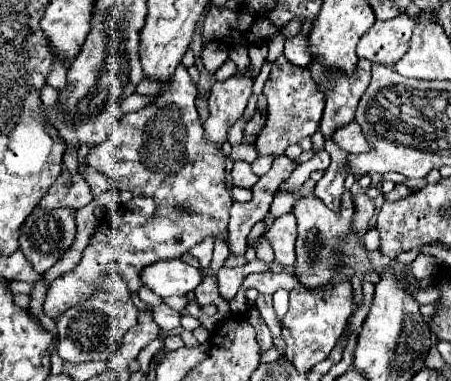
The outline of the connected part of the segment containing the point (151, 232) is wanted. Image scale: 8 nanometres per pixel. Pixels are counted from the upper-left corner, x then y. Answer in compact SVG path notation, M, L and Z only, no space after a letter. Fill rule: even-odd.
M182 67L182 81L170 79L170 89L156 97L156 101L136 113L128 113L122 117L108 139L96 147L90 149L86 161L96 171L104 173L116 189L126 189L134 197L126 203L126 211L122 217L116 219L110 233L94 233L88 247L82 253L82 261L78 267L62 277L58 277L46 295L44 301L44 313L54 321L70 307L84 303L88 297L92 297L92 289L96 287L100 277L108 275L120 275L130 293L140 291L140 269L144 269L150 263L164 261L164 259L178 259L184 253L188 253L190 247L194 247L200 239L206 235L212 237L228 237L226 225L228 225L228 209L232 207L232 197L226 189L226 173L224 173L224 155L220 149L208 141L204 141L202 133L202 121L198 119L198 111L194 105L196 99L196 85L190 79L188 71ZM188 201L190 211L180 213L180 205Z

